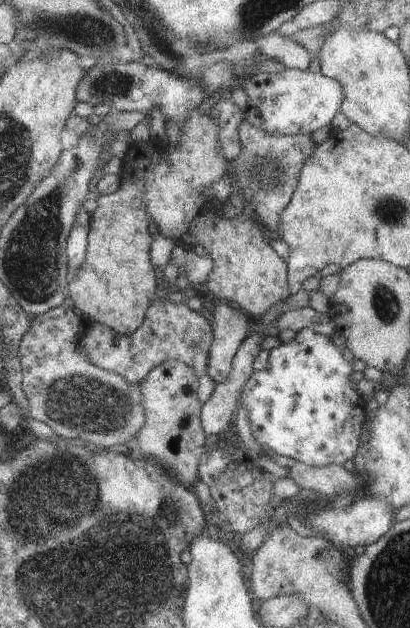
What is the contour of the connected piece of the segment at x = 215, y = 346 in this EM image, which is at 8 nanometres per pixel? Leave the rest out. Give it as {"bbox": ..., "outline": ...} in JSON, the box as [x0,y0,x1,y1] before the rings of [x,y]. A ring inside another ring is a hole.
{"bbox":[208,303,249,384],"outline":[[[220,303],[213,316],[213,343],[209,350],[208,374],[216,384],[225,382],[240,345],[249,337],[247,317],[231,303]]]}

